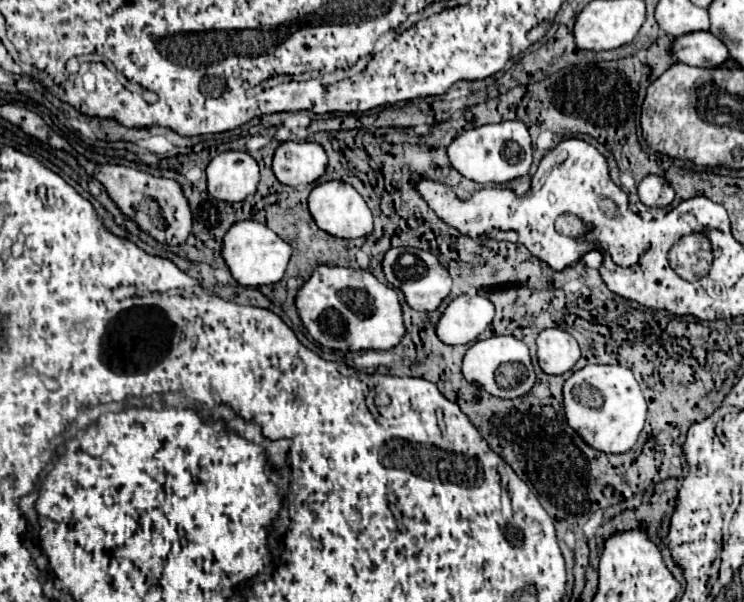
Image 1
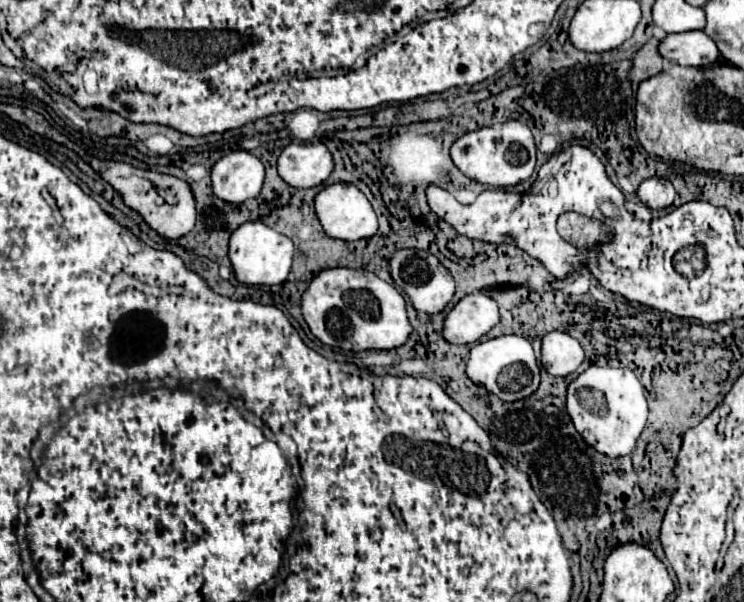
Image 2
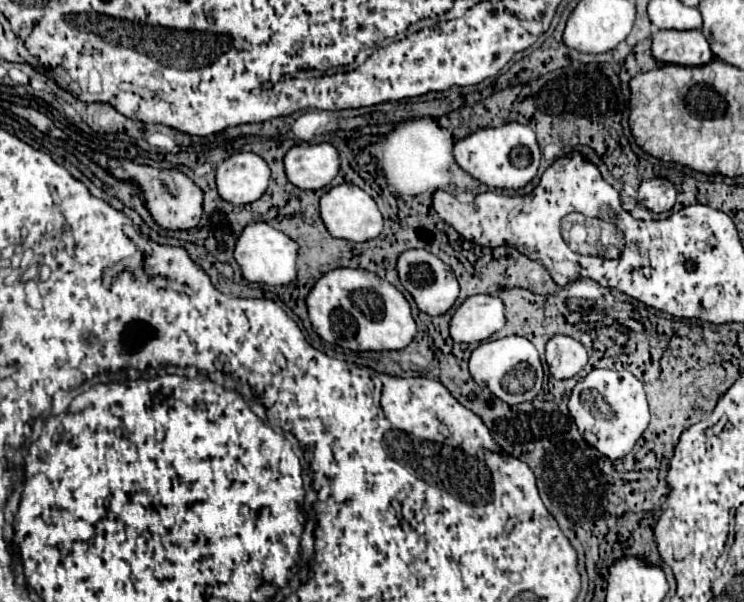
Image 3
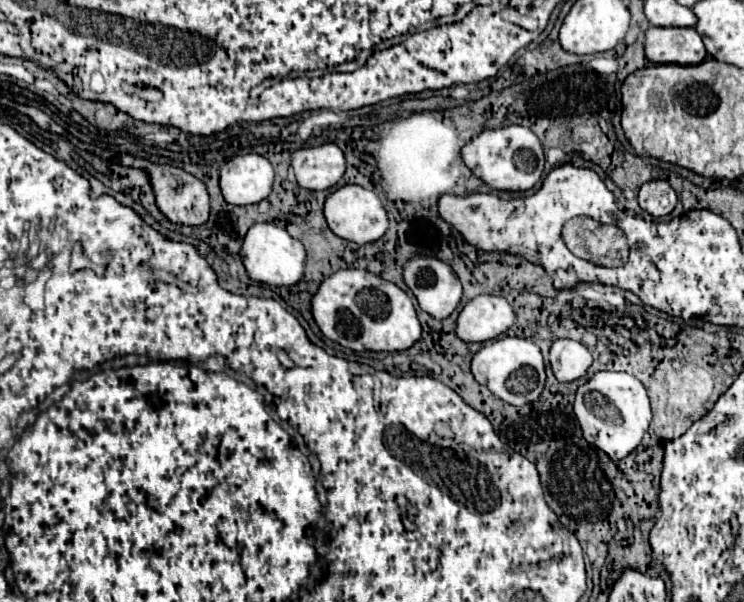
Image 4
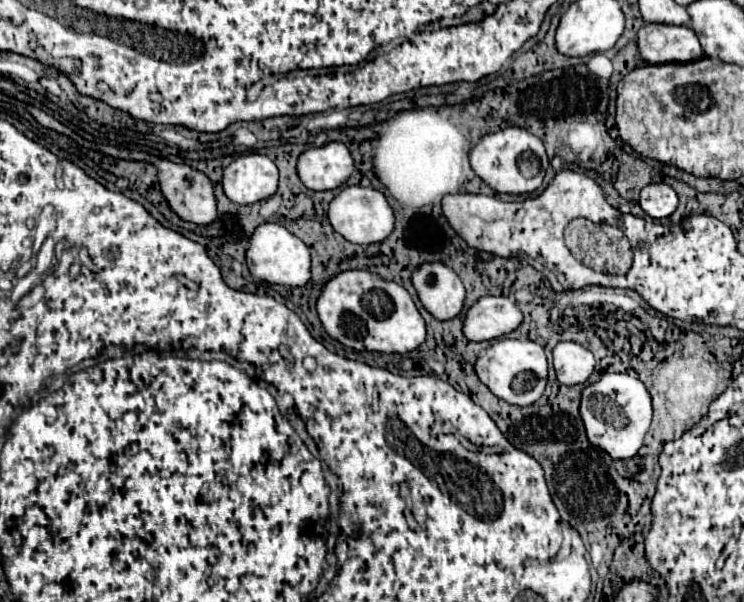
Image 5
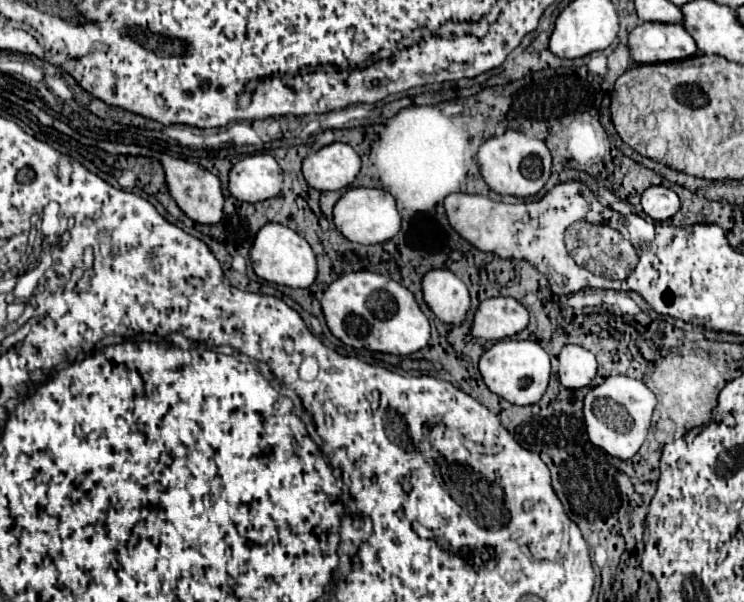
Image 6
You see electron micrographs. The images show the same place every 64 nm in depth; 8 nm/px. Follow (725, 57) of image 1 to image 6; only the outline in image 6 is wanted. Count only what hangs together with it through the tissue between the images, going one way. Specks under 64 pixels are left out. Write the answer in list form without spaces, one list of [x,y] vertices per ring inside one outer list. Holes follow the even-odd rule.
[[[644,22],[628,36],[628,48],[638,64],[686,60],[698,54],[694,38],[682,24]]]

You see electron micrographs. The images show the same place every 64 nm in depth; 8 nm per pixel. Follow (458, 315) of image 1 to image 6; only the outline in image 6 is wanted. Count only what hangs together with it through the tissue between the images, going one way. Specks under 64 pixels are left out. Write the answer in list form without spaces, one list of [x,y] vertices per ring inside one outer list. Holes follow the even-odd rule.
[[[488,298],[480,302],[474,320],[472,336],[482,340],[502,340],[518,334],[528,326],[528,312],[516,298]]]

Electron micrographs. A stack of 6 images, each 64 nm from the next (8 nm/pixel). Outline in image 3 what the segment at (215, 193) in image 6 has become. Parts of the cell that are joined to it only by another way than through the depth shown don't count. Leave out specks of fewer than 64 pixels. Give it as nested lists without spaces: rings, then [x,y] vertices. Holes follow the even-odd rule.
[[[110,160],[106,170],[110,176],[122,182],[132,182],[142,190],[142,200],[152,220],[164,230],[190,230],[202,218],[202,190],[182,172],[156,170],[150,166],[140,166],[130,160]]]

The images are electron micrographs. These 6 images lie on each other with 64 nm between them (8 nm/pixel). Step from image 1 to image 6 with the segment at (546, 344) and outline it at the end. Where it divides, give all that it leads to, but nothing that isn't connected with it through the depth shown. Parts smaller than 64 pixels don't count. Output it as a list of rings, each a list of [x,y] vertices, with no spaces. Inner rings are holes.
[[[566,344],[562,346],[558,354],[558,378],[566,388],[582,388],[588,386],[594,376],[598,362],[592,352],[584,350],[582,346],[576,344]]]

